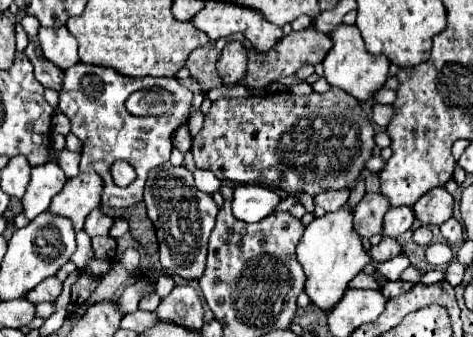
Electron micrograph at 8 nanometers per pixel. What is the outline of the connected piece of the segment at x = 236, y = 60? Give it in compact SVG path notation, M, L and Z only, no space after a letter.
M231 41L221 53L221 61L217 63L217 71L221 71L223 81L227 85L235 85L235 81L245 77L247 69L247 51L241 43Z

